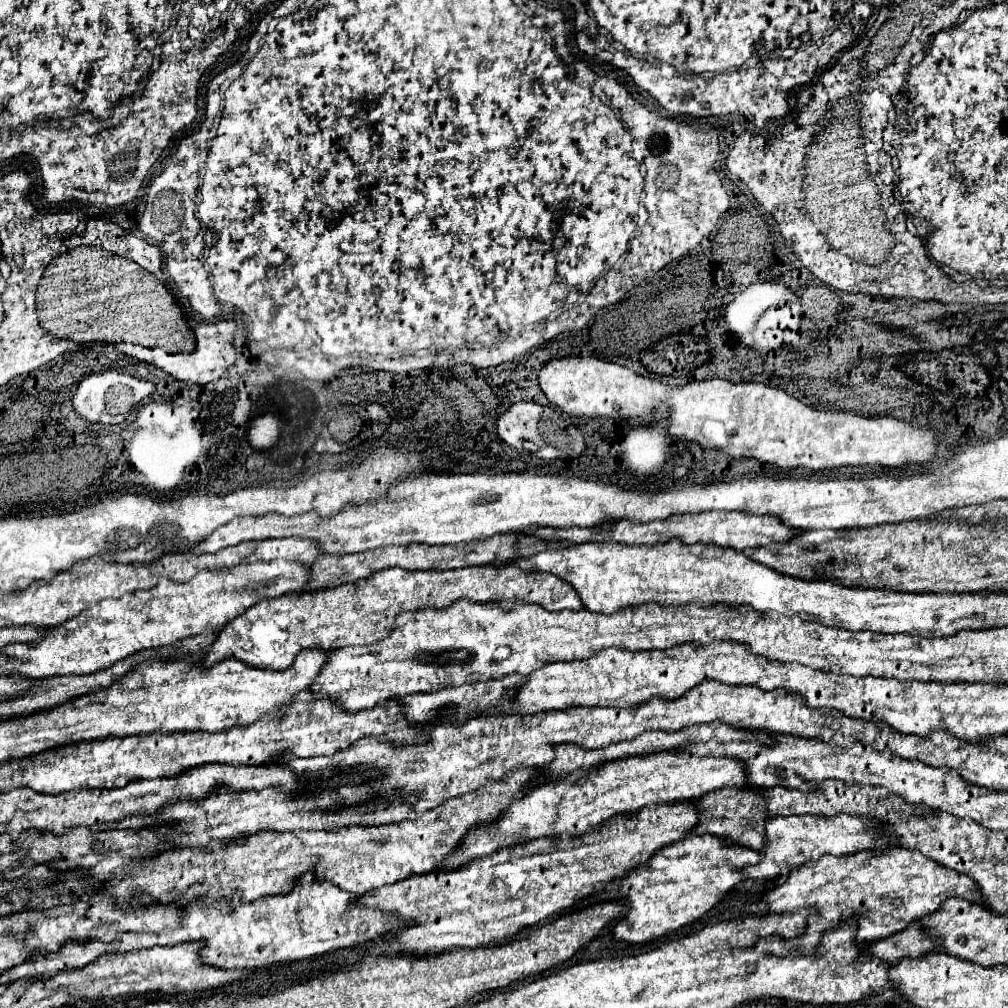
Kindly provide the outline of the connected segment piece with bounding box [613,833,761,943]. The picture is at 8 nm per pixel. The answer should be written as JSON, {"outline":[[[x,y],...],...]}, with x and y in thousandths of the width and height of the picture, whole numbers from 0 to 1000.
{"outline":[[[686,826],[674,836],[652,844],[644,858],[632,860],[612,876],[620,894],[624,894],[624,908],[608,920],[608,930],[622,936],[640,936],[695,912],[739,874],[735,862],[739,858],[751,858],[751,854],[755,854],[753,844],[719,838],[713,830]]]}

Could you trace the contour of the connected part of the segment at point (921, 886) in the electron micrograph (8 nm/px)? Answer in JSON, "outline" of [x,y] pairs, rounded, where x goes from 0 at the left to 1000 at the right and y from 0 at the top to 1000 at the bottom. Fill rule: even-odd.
{"outline":[[[880,838],[834,850],[818,848],[807,858],[789,862],[777,878],[763,884],[757,892],[763,898],[763,906],[785,906],[797,900],[813,902],[813,906],[803,910],[799,926],[789,932],[793,938],[791,945],[805,947],[820,922],[850,908],[852,902],[858,908],[852,910],[850,934],[870,934],[870,930],[878,932],[900,922],[902,916],[928,906],[941,890],[953,890],[961,896],[973,896],[975,892],[967,874],[959,868],[939,862],[912,844]]]}

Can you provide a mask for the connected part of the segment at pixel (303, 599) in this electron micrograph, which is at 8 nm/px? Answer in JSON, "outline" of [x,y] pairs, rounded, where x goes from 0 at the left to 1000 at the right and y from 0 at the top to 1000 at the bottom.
{"outline":[[[509,559],[501,561],[479,561],[479,563],[459,563],[459,564],[443,564],[443,566],[402,566],[402,564],[382,564],[376,568],[370,568],[364,574],[342,578],[330,584],[314,584],[311,588],[285,588],[279,592],[263,592],[255,600],[247,602],[241,610],[233,612],[229,618],[225,618],[219,628],[215,630],[215,636],[205,648],[203,662],[213,660],[221,654],[237,654],[249,662],[255,664],[285,664],[295,648],[299,644],[334,644],[342,640],[366,640],[368,636],[380,634],[386,624],[392,618],[392,612],[400,606],[414,606],[414,604],[438,604],[447,600],[453,594],[467,594],[471,598],[495,598],[499,606],[509,604],[513,598],[533,598],[541,602],[543,606],[557,606],[566,604],[574,606],[578,604],[578,598],[570,584],[557,576],[555,572],[549,572],[547,568],[525,568],[517,566]]]}

